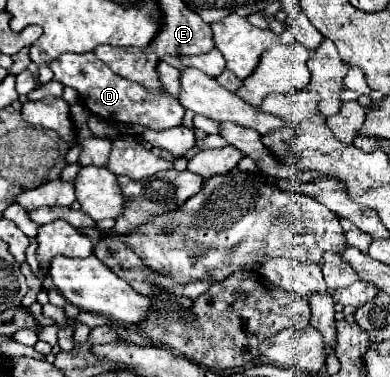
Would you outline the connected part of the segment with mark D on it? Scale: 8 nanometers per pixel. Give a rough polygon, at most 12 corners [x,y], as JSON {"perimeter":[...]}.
{"perimeter":[[92,52],[52,60],[102,120],[156,132],[182,124],[174,96],[150,94]]}

